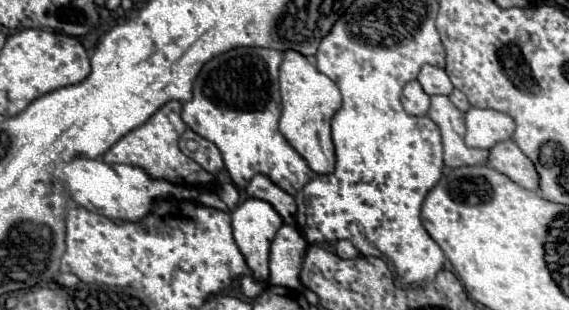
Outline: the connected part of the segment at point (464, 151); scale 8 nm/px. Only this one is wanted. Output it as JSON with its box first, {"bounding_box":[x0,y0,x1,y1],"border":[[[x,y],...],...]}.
{"bounding_box":[428,95,488,167],"border":[[[434,95],[428,115],[440,127],[446,167],[484,165],[486,163],[488,151],[472,149],[464,143],[464,113],[458,111],[448,97]]]}

